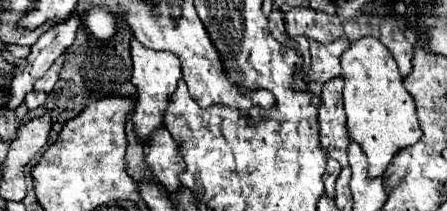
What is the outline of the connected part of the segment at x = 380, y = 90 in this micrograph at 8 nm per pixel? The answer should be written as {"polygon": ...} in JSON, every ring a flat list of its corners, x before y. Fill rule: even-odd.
{"polygon":[[360,38,340,58,344,78,344,110,348,116,348,134,368,156,368,174,380,176,390,160,410,144,422,138,414,98,404,90,404,78,392,54,378,38]]}

